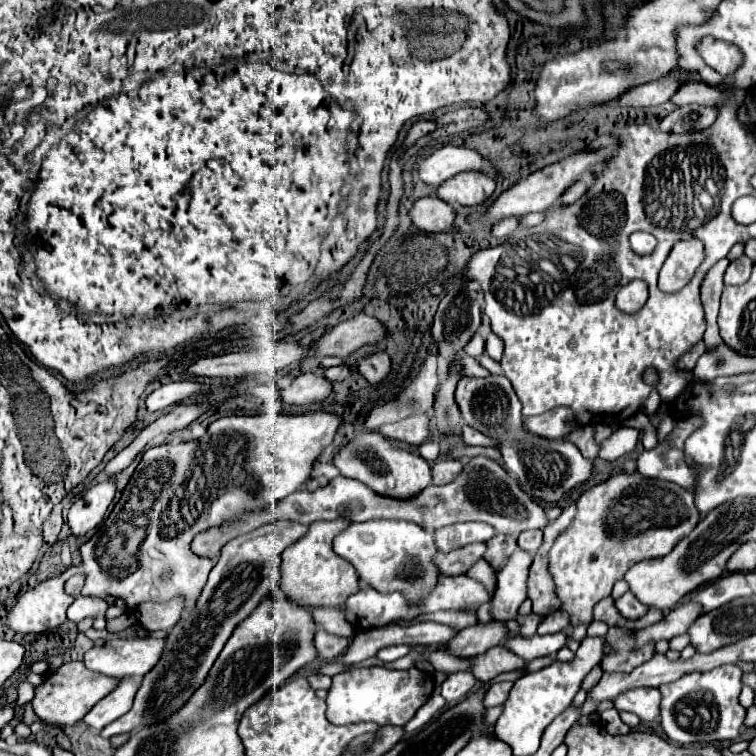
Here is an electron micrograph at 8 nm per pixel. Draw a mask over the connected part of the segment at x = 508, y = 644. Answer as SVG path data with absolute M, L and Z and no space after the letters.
M557 632L557 634L549 634L549 636L509 636L503 646L507 650L511 650L513 654L521 656L525 662L531 662L539 656L551 656L557 654L559 648L563 648L567 644L567 634L565 632Z

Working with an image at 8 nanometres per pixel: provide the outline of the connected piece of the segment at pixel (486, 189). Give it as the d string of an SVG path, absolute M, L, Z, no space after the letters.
M463 172L445 180L437 196L449 204L479 206L495 192L495 180L481 172Z

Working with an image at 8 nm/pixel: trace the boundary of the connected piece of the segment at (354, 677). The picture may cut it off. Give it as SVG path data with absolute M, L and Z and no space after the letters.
M383 666L353 668L333 676L333 684L327 694L327 718L331 724L355 724L375 722L379 726L393 724L403 726L433 694L433 676L419 668L387 670Z

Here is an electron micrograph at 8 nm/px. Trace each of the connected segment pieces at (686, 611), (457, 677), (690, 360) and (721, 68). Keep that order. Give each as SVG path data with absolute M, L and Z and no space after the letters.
M681 602L679 606L675 606L663 622L657 622L649 628L643 628L639 632L635 632L637 638L637 646L643 646L651 640L661 640L661 638L673 638L677 634L685 634L689 630L689 624L693 624L693 620L697 620L703 612L697 612L697 604L689 602Z
M459 670L449 674L449 678L443 682L441 686L441 696L451 704L451 702L459 702L467 696L467 692L477 684L477 678L467 672L467 670Z
M699 342L689 354L685 354L681 360L679 360L679 366L681 368L685 368L685 370L693 370L695 368L695 364L697 364L697 360L701 358L701 352L705 350L705 344L703 342Z
M707 36L707 38L701 40L699 52L701 52L703 60L711 68L715 68L719 74L731 74L731 72L735 72L739 68L741 60L743 60L739 48L735 48L733 44L715 40L711 36Z

